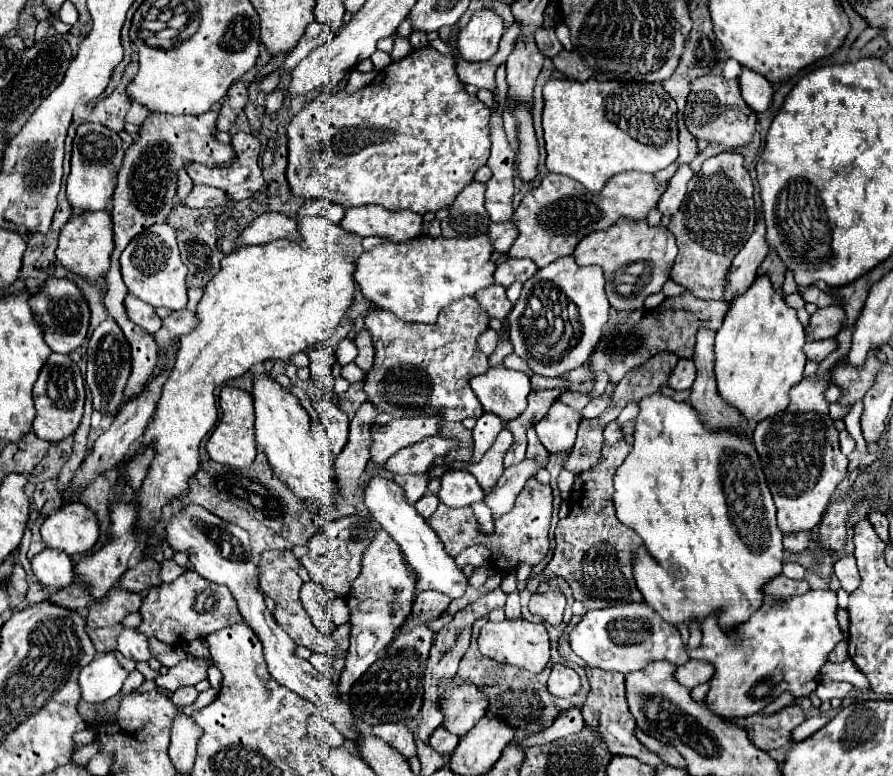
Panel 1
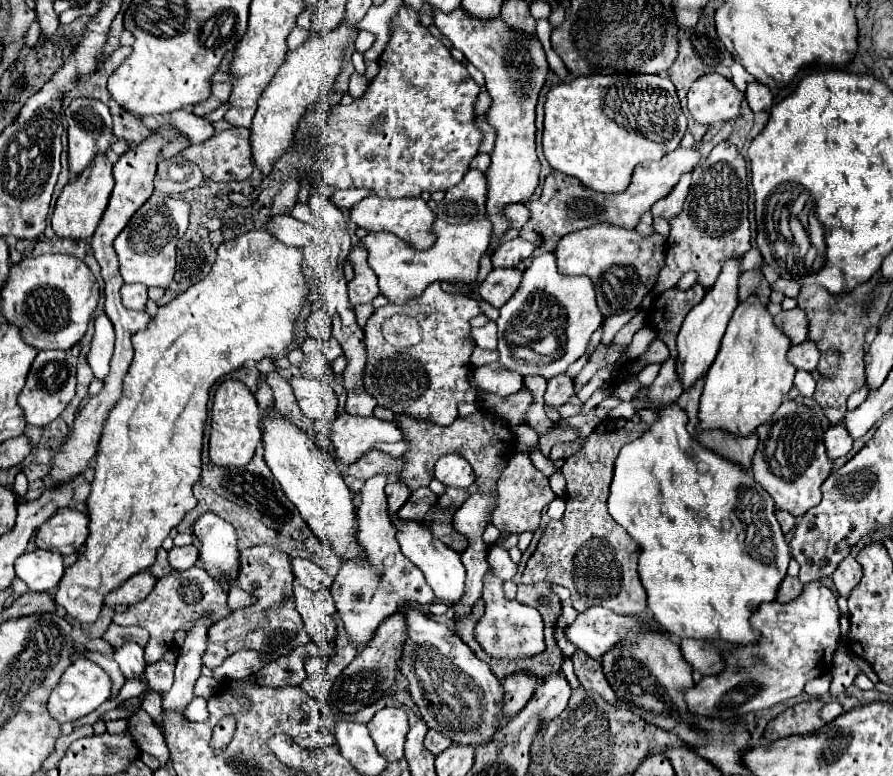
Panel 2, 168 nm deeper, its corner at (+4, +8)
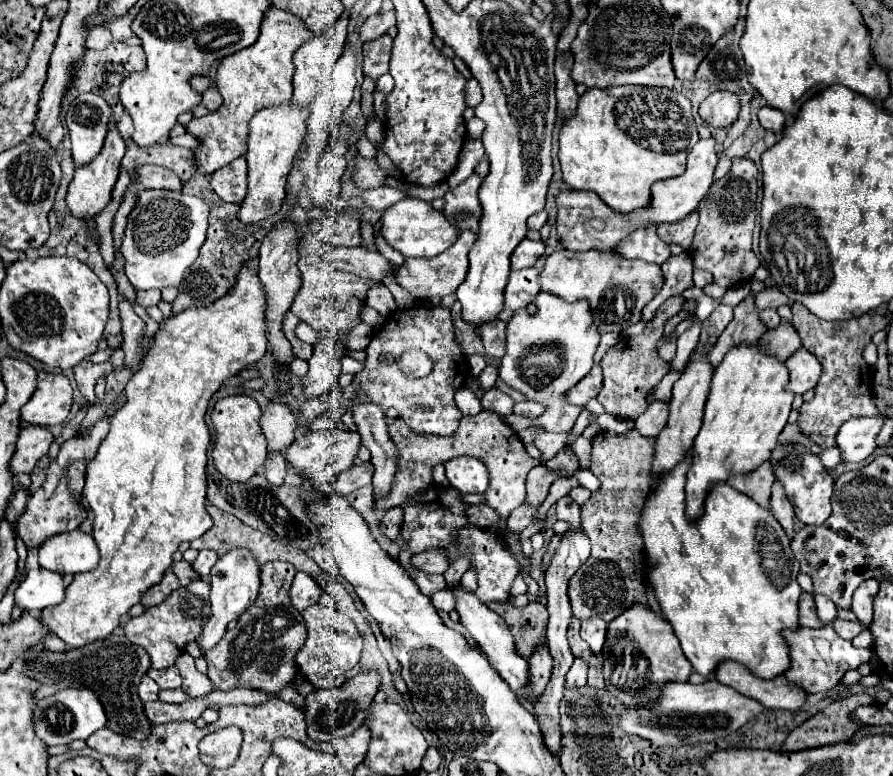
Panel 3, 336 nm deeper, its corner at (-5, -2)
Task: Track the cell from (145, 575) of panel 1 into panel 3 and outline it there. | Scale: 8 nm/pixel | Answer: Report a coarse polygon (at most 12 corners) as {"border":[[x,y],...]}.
{"border":[[176,561],[170,567],[180,579],[180,585],[188,585],[198,575],[188,561]]}

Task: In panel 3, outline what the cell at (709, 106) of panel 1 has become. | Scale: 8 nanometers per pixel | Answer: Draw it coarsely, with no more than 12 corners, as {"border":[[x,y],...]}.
{"border":[[714,91],[702,101],[700,117],[728,129],[738,119],[738,95]]}

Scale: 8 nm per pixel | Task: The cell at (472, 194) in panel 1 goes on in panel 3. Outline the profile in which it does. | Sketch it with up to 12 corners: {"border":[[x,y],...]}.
{"border":[[474,173],[444,195],[456,229],[478,231],[482,179]]}

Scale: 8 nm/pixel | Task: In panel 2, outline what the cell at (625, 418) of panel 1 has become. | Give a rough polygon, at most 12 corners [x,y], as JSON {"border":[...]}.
{"border":[[647,365],[639,373],[643,385],[651,385],[657,377],[661,365]]}

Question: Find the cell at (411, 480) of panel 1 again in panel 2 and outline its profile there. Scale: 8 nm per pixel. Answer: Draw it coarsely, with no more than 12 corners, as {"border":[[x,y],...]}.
{"border":[[399,481],[387,483],[387,513],[393,519],[411,491]]}

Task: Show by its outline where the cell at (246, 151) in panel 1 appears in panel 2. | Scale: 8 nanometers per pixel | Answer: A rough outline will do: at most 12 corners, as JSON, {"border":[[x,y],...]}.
{"border":[[225,129],[183,157],[213,181],[253,173],[249,129]]}

